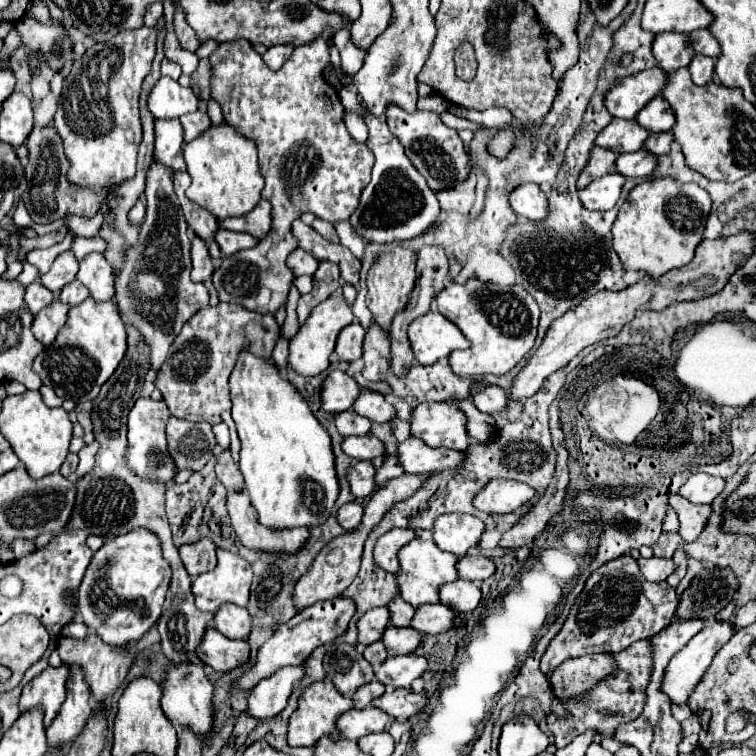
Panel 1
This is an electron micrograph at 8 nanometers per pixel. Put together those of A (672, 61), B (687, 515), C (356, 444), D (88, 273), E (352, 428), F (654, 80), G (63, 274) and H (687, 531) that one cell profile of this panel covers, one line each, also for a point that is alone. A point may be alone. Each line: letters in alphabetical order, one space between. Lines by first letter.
A
B H
C
D
E
F
G

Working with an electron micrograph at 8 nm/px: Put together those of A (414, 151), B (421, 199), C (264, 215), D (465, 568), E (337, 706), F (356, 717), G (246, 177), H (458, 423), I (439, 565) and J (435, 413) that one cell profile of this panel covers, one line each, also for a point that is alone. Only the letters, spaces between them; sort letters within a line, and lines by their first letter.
A
B
C
D
E
F
G
H J
I

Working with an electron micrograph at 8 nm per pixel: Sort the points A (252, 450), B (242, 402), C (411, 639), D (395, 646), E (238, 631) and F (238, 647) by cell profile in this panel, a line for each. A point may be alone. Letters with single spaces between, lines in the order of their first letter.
A B
C D
E
F

